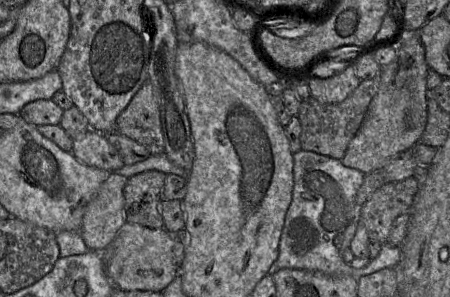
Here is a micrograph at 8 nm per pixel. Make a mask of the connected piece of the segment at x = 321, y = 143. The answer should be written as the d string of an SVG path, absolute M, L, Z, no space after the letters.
M380 74L360 84L342 102L335 104L320 103L313 97L301 101L297 115L301 124L300 144L302 150L313 151L341 160L349 142L362 125L365 114L373 97L379 89Z

